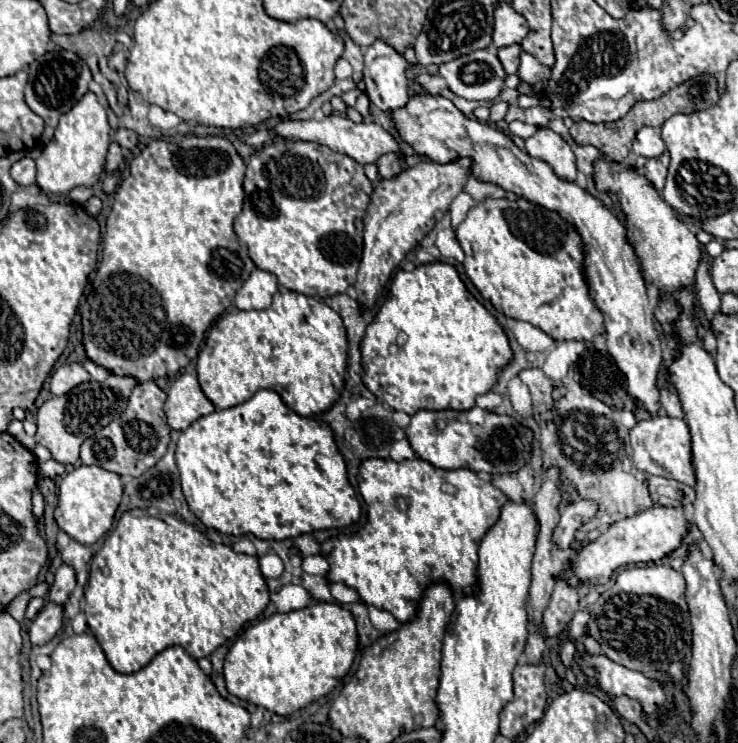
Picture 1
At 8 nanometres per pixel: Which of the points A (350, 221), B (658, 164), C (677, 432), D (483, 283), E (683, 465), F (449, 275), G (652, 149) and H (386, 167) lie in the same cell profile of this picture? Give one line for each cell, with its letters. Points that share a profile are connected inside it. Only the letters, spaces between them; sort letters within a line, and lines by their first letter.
A
B
C E
D
F
G
H

